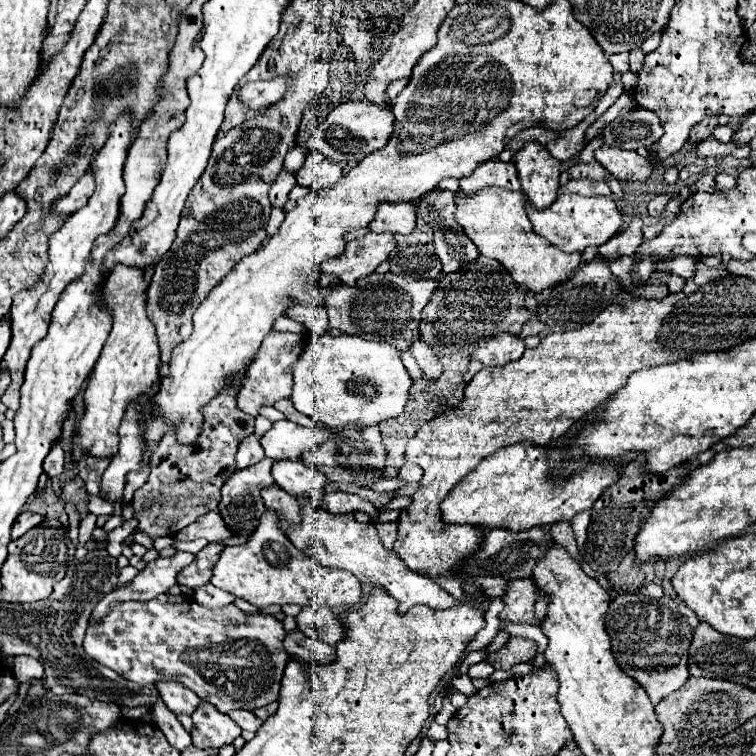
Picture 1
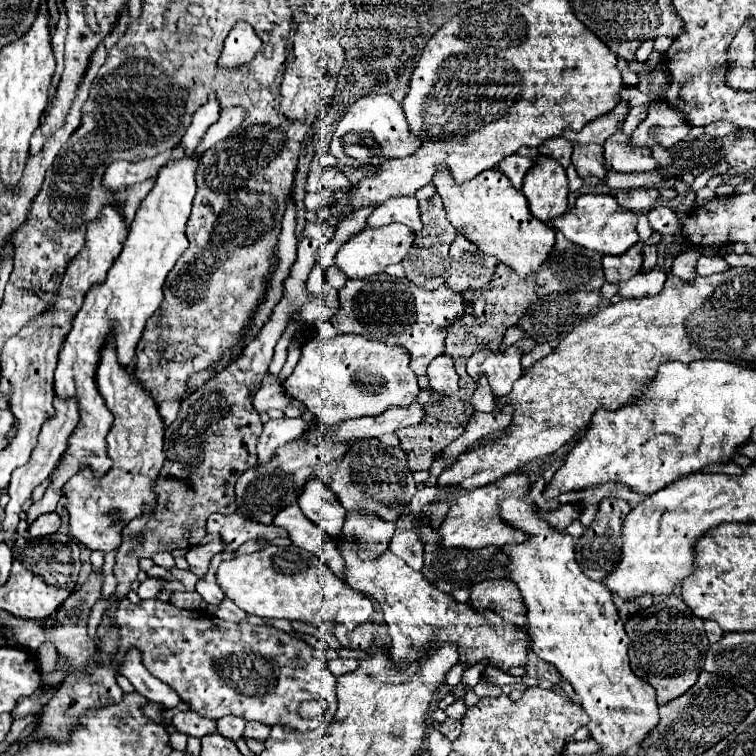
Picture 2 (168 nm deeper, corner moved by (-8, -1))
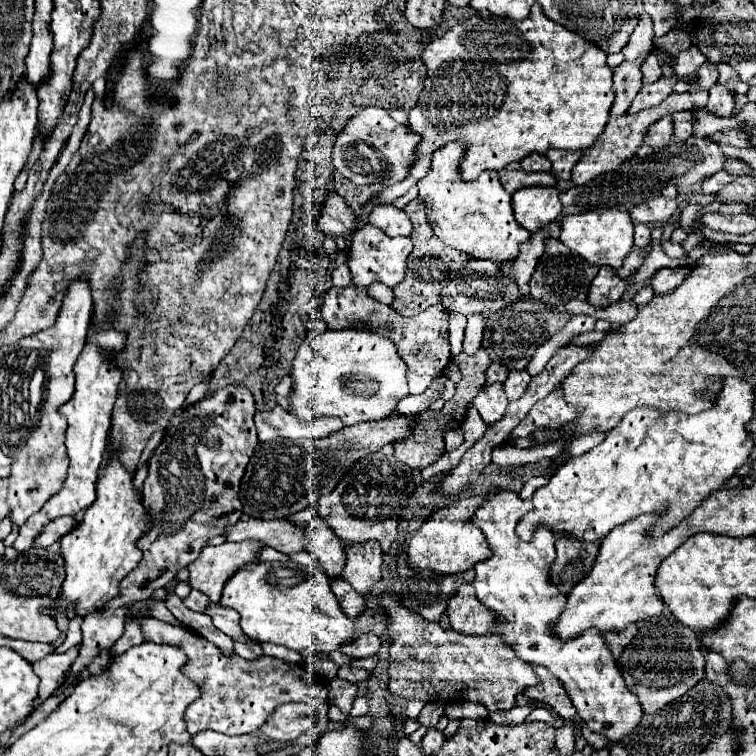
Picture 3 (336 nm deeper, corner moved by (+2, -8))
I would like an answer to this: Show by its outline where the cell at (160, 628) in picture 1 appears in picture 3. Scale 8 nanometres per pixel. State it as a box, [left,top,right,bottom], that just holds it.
[141,617,329,753]

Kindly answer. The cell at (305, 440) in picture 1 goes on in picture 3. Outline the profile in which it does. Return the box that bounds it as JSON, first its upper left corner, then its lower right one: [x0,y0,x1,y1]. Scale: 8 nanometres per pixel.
[395,381,441,417]

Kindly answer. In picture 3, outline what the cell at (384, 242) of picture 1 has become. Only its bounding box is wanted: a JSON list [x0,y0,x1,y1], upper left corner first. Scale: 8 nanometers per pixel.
[347,225,413,287]

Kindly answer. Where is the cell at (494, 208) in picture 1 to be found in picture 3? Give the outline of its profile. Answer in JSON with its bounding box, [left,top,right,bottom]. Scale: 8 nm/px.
[417,143,531,267]

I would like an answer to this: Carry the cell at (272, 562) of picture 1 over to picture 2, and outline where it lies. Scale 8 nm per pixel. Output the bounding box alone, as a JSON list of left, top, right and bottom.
[217,546,373,630]

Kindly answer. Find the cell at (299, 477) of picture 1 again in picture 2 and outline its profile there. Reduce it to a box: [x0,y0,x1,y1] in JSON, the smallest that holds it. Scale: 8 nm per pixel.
[297,478,347,540]

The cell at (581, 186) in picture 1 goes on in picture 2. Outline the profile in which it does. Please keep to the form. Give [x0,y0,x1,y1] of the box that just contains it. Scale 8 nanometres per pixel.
[615,188,661,212]

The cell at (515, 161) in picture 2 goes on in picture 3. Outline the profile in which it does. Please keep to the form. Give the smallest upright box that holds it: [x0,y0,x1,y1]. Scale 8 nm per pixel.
[499,169,555,193]

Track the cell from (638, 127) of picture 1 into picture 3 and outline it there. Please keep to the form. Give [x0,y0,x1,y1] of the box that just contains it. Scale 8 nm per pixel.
[645,115,673,149]

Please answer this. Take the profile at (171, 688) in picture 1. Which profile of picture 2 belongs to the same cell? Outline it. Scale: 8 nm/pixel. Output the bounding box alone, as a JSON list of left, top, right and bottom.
[175,712,215,738]

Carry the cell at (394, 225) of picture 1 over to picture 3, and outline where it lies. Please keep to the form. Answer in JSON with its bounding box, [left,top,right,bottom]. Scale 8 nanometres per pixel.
[367,205,413,237]

